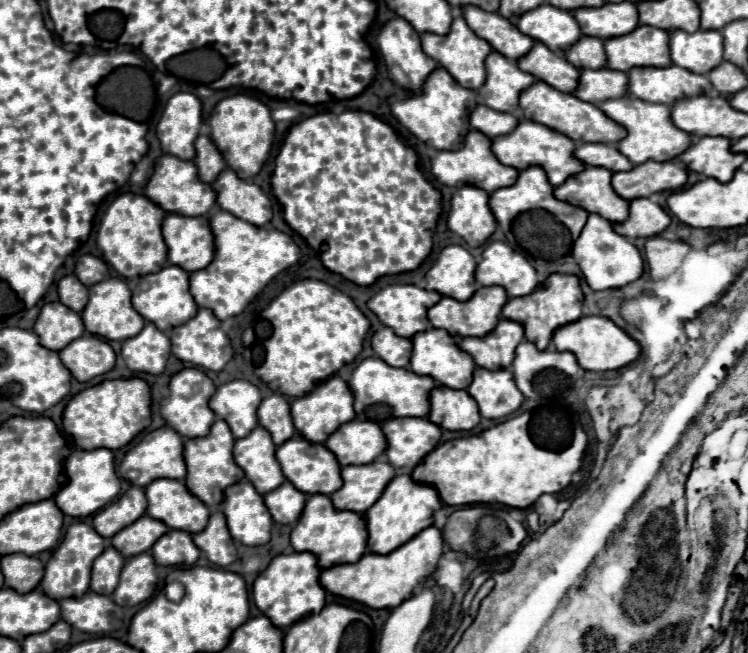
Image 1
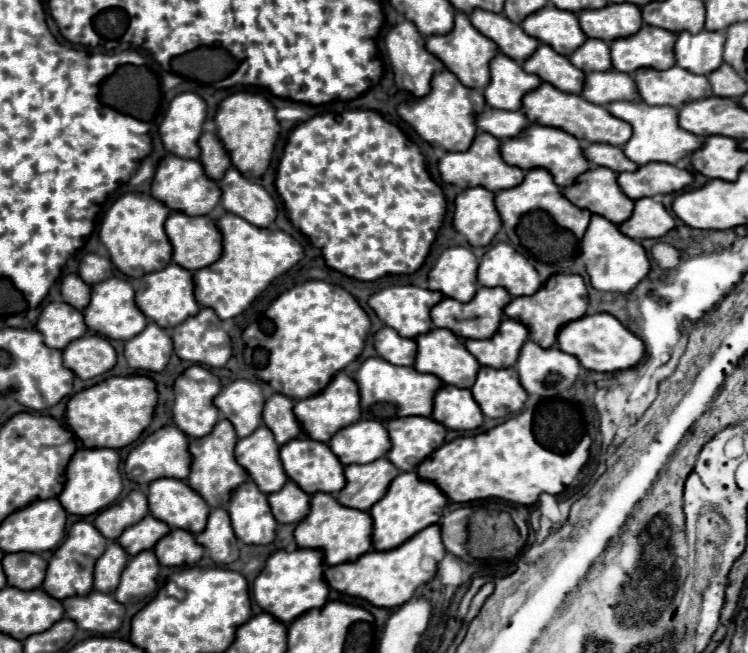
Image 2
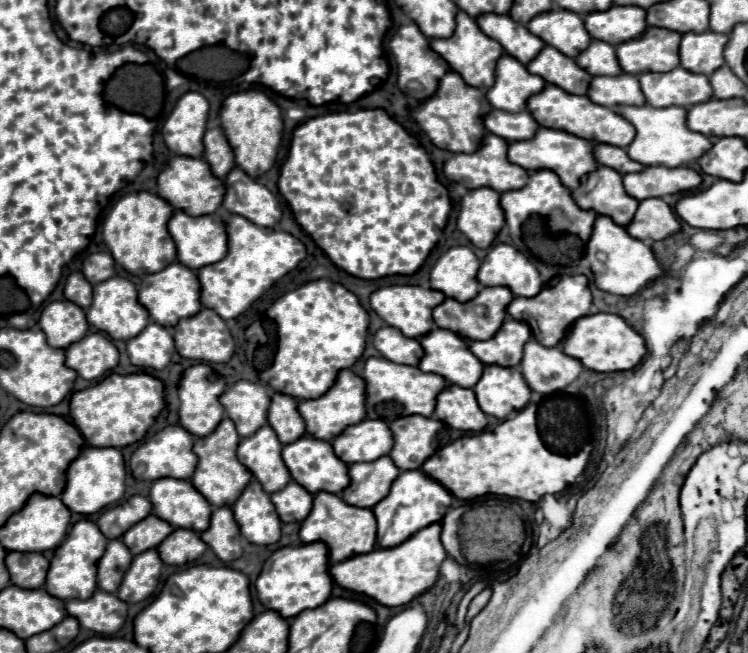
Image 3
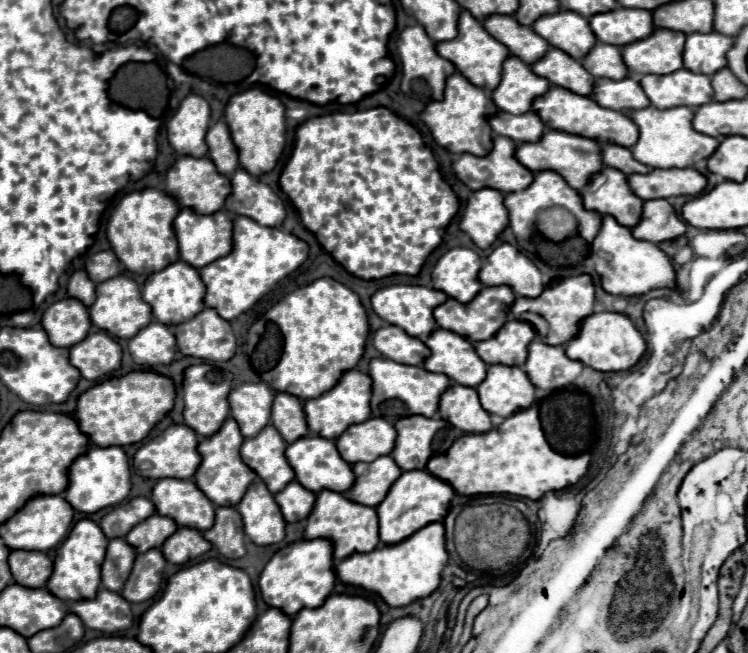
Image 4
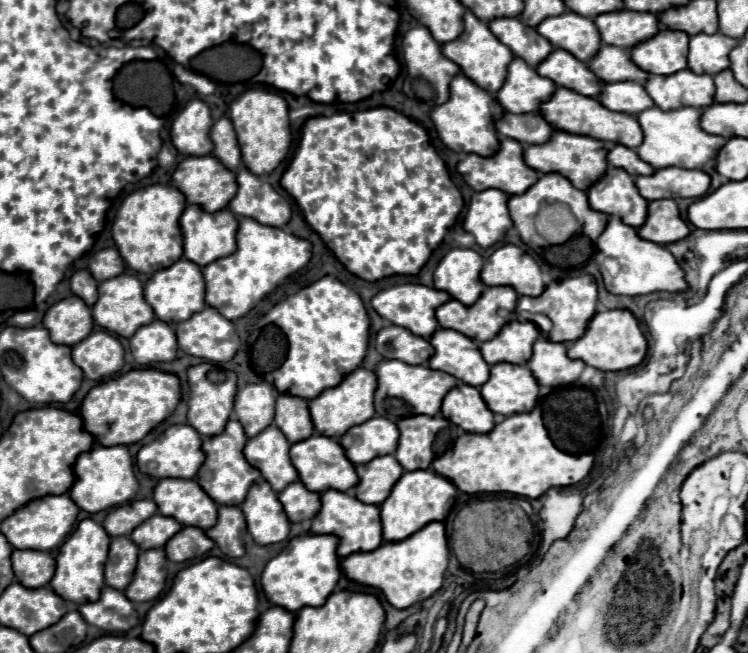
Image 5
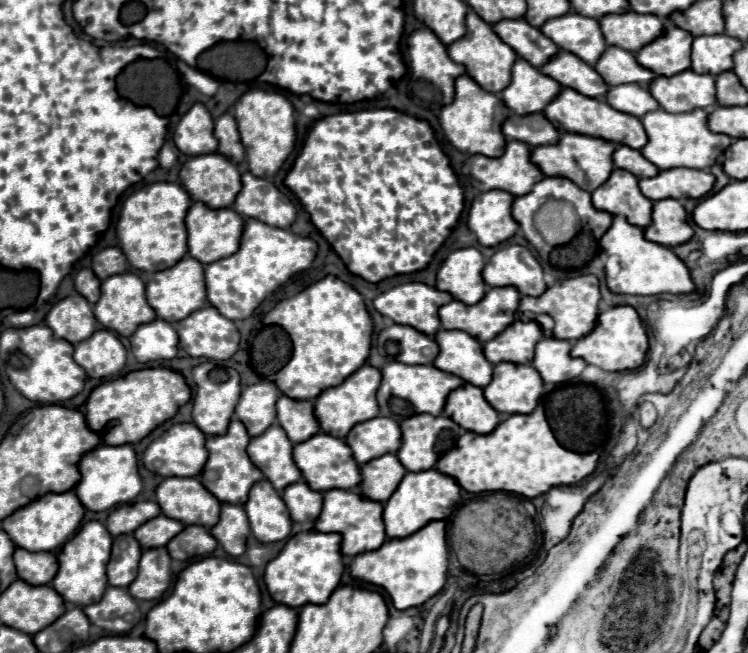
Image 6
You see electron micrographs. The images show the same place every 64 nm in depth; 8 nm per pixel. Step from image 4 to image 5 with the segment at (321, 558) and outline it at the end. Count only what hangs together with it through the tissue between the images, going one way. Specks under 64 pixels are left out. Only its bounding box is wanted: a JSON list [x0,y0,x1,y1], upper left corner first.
[260,534,340,612]

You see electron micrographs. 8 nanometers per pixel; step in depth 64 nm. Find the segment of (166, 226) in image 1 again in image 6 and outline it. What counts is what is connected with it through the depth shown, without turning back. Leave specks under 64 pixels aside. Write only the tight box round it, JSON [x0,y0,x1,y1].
[186,202,244,264]

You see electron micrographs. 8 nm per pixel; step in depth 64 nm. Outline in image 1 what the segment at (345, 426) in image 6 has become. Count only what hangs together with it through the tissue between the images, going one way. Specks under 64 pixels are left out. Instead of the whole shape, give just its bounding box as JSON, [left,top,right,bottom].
[290,374,356,442]

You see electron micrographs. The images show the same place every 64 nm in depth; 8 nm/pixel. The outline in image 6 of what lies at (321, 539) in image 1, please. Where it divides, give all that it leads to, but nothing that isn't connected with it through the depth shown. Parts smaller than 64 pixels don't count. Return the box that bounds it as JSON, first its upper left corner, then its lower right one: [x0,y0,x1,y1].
[314,490,384,556]

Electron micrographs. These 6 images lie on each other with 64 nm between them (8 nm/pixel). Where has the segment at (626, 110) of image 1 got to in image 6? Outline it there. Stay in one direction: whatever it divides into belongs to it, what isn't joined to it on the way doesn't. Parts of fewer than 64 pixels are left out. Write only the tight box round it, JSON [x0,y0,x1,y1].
[640,108,732,170]

